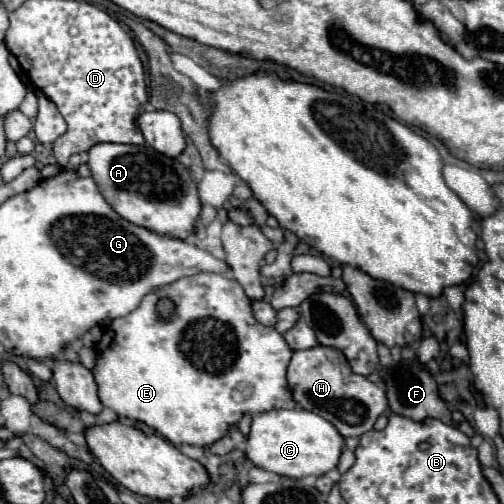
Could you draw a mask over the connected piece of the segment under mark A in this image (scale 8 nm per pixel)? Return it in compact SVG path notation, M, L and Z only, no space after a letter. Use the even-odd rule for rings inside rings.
M101 142L89 148L87 166L109 206L131 224L181 240L193 234L201 202L197 196L197 184L189 176L189 170L181 168L179 160L167 158L147 144L131 146Z

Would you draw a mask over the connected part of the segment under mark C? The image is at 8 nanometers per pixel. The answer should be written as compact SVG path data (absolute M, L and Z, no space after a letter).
M269 410L259 412L253 416L251 432L247 436L245 454L247 458L269 472L289 476L289 478L305 478L305 476L321 476L327 474L337 466L337 460L341 456L343 438L337 434L337 428L325 418L303 410Z

